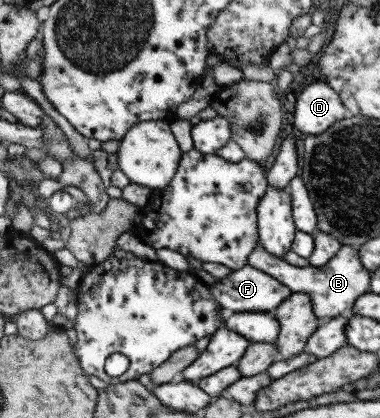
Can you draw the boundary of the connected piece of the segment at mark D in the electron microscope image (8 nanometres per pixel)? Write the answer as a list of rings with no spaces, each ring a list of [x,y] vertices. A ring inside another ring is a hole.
[[[315,81],[296,99],[293,123],[304,134],[319,135],[345,117],[339,94],[325,81]]]

